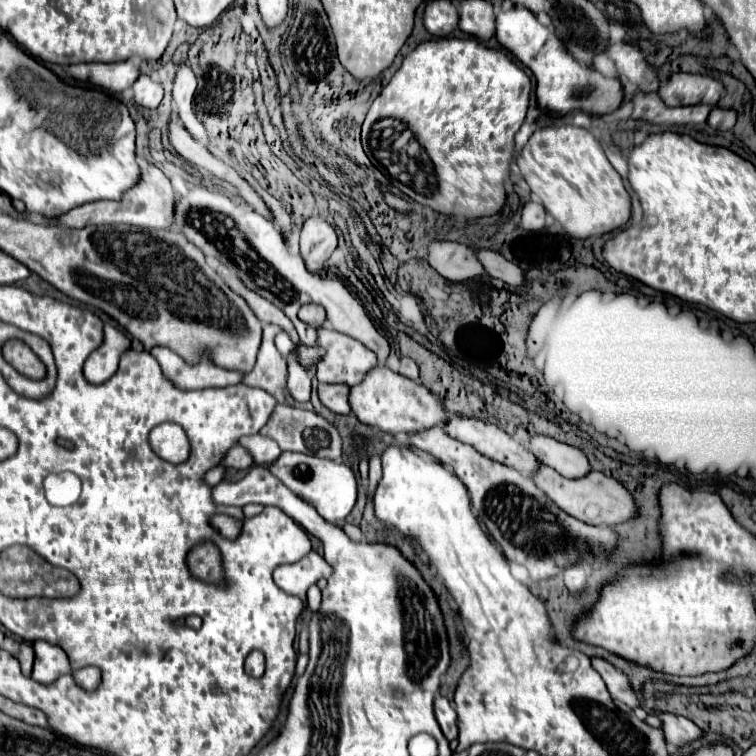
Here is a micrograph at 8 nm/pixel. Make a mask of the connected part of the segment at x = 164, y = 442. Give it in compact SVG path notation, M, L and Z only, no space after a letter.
M161 423L153 428L149 434L151 449L155 455L169 463L185 463L191 453L189 439L177 423Z

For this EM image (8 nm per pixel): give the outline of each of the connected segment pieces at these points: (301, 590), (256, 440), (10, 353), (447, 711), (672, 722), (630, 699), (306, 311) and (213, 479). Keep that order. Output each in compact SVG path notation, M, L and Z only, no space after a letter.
M311 551L299 563L285 565L285 569L279 577L279 581L283 585L279 585L279 587L291 595L299 595L305 601L305 593L307 593L309 585L317 583L319 579L327 579L329 575L331 575L331 567L327 565L327 561L319 553Z
M253 435L253 437L245 437L241 439L241 443L251 455L255 461L277 461L277 457L281 455L281 449L279 445L273 441L273 439L267 439L263 435Z
M7 341L3 347L5 359L23 375L31 379L45 377L45 365L39 361L39 357L21 341Z
M437 695L437 699L435 699L435 717L437 717L439 725L441 725L441 731L443 731L445 739L447 741L455 741L457 739L455 711L453 711L451 703L445 697L441 697L441 695Z
M655 713L655 715L663 721L663 731L665 731L665 739L669 745L683 749L703 739L703 731L693 721L681 715L669 715L669 713Z
M591 659L591 663L593 663L595 671L603 677L603 681L605 681L605 685L607 685L607 689L615 701L625 703L629 709L635 709L641 705L629 679L621 671L617 671L613 665L609 665L603 659Z
M305 305L305 307L299 309L299 319L301 319L303 323L313 325L315 329L319 329L319 327L323 327L323 323L325 323L325 319L327 319L327 313L325 313L323 307L319 307L319 305Z
M223 465L213 467L211 471L207 471L207 483L213 487L213 485L221 483L225 479L225 475L227 475L227 467L223 467Z

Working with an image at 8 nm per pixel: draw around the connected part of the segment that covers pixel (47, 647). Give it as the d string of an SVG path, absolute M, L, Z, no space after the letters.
M35 641L35 665L31 677L39 683L53 683L57 677L71 671L69 659L63 649L47 641Z

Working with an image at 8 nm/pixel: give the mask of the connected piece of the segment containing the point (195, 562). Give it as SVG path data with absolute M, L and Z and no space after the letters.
M203 543L195 547L195 551L191 551L189 555L189 567L199 579L205 581L221 579L221 555L217 547L211 543Z

